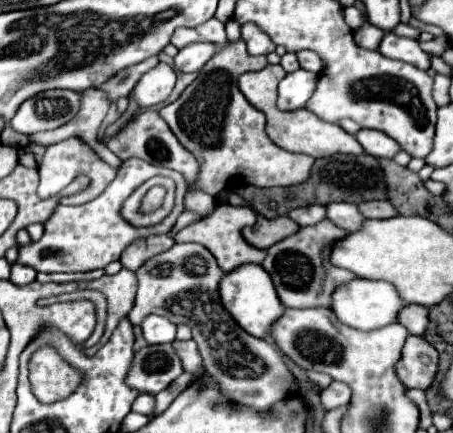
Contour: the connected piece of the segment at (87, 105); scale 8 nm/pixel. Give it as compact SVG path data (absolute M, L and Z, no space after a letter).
M99 89L83 91L81 93L81 109L79 109L77 117L71 123L59 127L57 131L43 131L41 133L41 145L47 147L47 145L63 141L67 137L79 135L99 153L99 157L103 161L107 161L109 165L115 165L115 169L119 169L121 161L109 149L105 149L97 139L97 129L99 129L107 109L109 109L109 99L103 91L99 91Z

